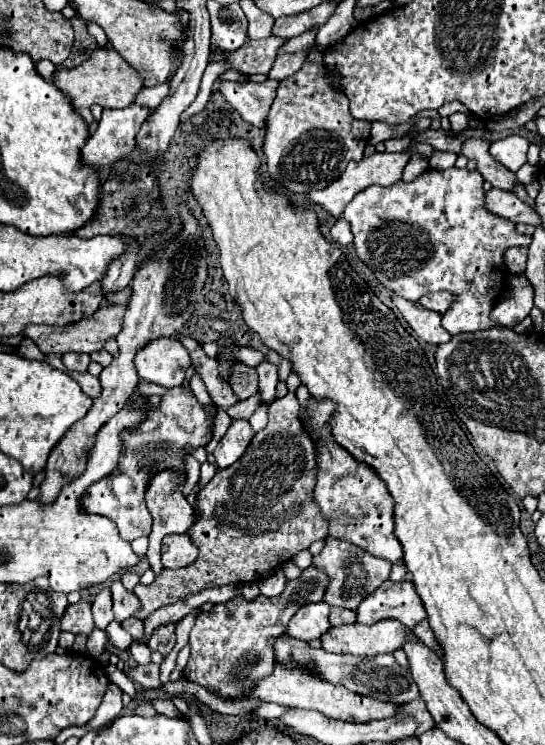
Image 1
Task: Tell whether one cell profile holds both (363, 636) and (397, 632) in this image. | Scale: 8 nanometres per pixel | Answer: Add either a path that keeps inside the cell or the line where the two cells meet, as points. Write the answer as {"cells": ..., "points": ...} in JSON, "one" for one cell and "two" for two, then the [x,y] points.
{"cells":"one","points":[[380,637]]}

